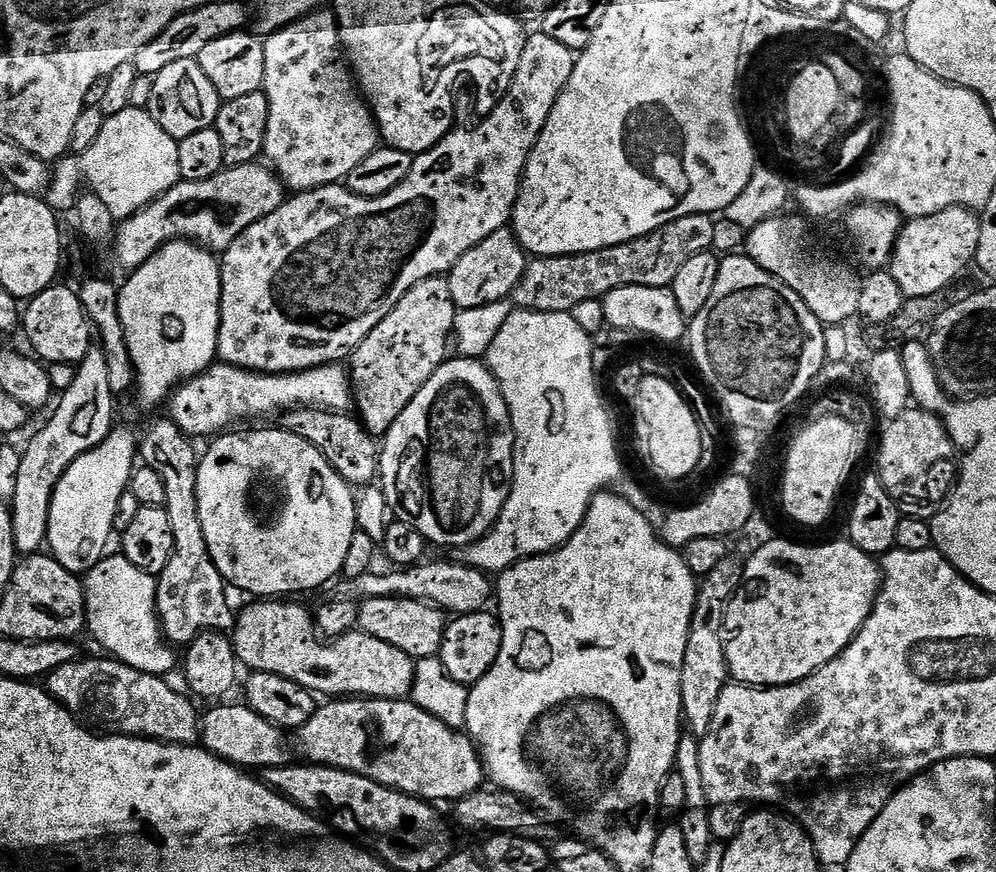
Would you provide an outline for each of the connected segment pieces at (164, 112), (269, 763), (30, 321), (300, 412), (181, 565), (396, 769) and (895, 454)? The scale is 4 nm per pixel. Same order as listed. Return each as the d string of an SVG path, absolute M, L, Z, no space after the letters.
M194 60L170 62L166 70L162 70L153 79L153 93L150 94L148 113L177 142L190 138L190 134L198 134L198 130L213 127L220 113L221 106L218 90L214 90L214 82L202 74L202 66Z
M244 702L223 704L209 707L212 709L203 713L200 740L204 749L245 770L263 770L289 763L288 740L284 737L287 735L278 725L260 716Z
M53 286L42 290L42 294L32 297L22 308L22 333L28 339L33 353L45 365L72 364L79 365L94 346L94 325L88 319L88 312L82 306L79 291L73 288Z
M294 408L285 411L282 419L284 419L284 421L282 421L284 431L290 434L298 434L298 438L310 442L310 446L314 446L323 454L326 462L330 462L333 470L339 472L340 477L342 477L349 486L368 484L371 480L375 481L377 479L380 471L381 445L378 443L377 437L366 431L364 425L360 423L355 415L345 414L343 412L328 412L324 408Z
M170 418L154 421L138 440L138 456L143 467L153 468L166 486L166 502L162 507L170 514L170 527L174 529L174 554L170 554L170 562L166 562L166 570L160 572L156 582L160 630L173 646L187 646L204 632L227 633L235 628L237 617L234 608L232 612L228 605L229 589L224 575L214 566L206 546L206 534L202 534L196 493L198 451L192 444L195 443Z
M336 698L324 702L305 725L298 730L300 752L305 761L326 764L354 774L362 774L374 782L420 800L455 802L481 791L486 784L486 769L471 736L446 726L434 714L422 710L411 699L377 700L375 698Z
M910 406L898 418L887 421L883 426L880 453L876 456L882 486L886 486L890 498L904 516L931 521L933 516L940 515L950 495L949 484L954 476L952 459L958 456L955 444L944 429L943 420L919 406Z

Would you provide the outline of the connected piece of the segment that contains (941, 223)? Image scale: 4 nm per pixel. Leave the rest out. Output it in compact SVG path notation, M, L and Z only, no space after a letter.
M947 208L938 214L909 219L901 227L892 251L890 271L905 297L929 296L951 289L951 284L975 261L980 218L970 208Z

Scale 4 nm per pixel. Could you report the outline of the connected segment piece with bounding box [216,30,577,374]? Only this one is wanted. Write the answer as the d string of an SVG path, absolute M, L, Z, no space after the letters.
M539 30L533 31L524 41L522 50L522 62L518 62L518 70L512 79L510 90L496 104L494 111L483 117L477 128L453 127L447 132L429 152L419 153L413 159L410 174L394 190L390 190L381 196L356 196L347 186L340 184L328 184L324 188L313 188L311 192L292 194L284 203L274 210L274 214L266 214L254 226L250 226L236 241L226 249L219 257L220 273L222 274L222 302L220 303L220 329L218 330L217 357L223 363L235 368L246 368L249 372L265 372L266 374L286 374L287 372L305 372L311 368L321 368L323 364L340 364L351 357L354 349L360 345L394 310L399 300L415 285L432 276L443 277L466 254L466 250L474 250L480 242L490 238L499 228L505 227L511 221L512 208L520 193L520 182L524 178L524 167L550 118L550 112L558 102L566 82L570 82L570 76L574 74L577 53L571 52L562 42L550 38Z

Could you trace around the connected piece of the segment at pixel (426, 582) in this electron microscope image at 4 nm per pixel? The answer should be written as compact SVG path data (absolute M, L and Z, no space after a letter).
M438 560L434 564L428 564L429 562L420 562L417 563L415 566L404 566L401 567L399 570L392 570L396 572L384 572L379 576L376 573L376 570L371 570L365 573L362 577L356 577L353 580L345 579L343 581L343 585L340 588L339 595L344 598L363 598L364 600L369 600L370 598L386 598L387 596L401 596L402 598L410 598L411 600L424 600L427 604L434 604L437 608L443 610L445 613L448 614L455 614L457 617L459 616L466 616L470 615L473 612L482 612L485 611L489 607L488 603L491 605L494 600L494 580L489 573L483 572L482 570L478 570L477 568L471 568L469 564L461 564L459 562L453 562L451 564L448 560Z

